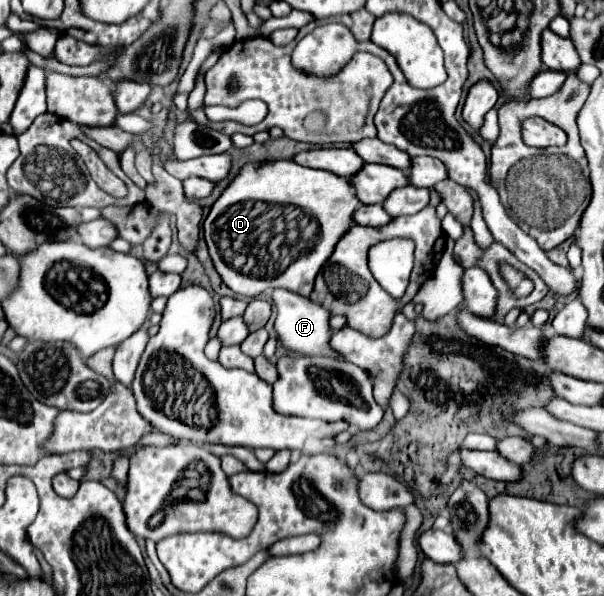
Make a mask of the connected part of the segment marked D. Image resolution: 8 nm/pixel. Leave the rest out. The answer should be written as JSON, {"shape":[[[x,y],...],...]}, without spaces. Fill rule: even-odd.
{"shape":[[[294,161],[248,163],[240,169],[236,179],[224,189],[224,193],[212,205],[204,221],[204,237],[218,275],[222,277],[224,285],[230,287],[236,295],[256,297],[264,293],[268,287],[284,287],[308,297],[312,293],[318,271],[332,255],[340,237],[354,225],[352,215],[358,209],[358,203],[360,201],[352,189],[352,183],[346,177],[338,177],[330,171],[308,169]],[[264,221],[268,221],[268,229],[264,229]]]}

